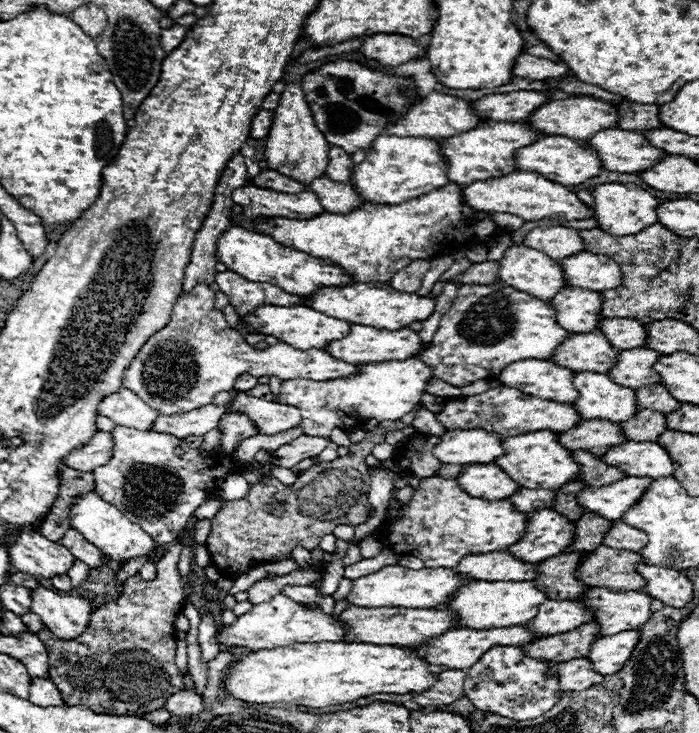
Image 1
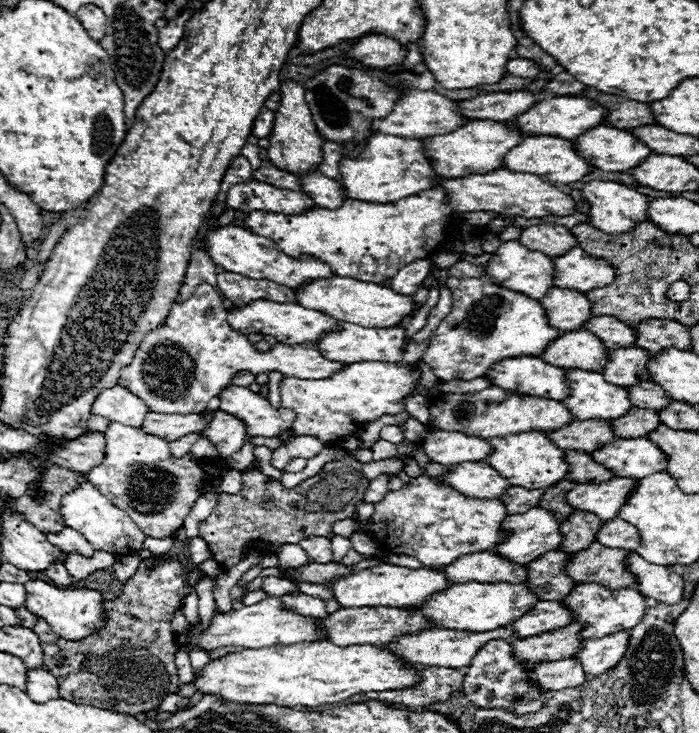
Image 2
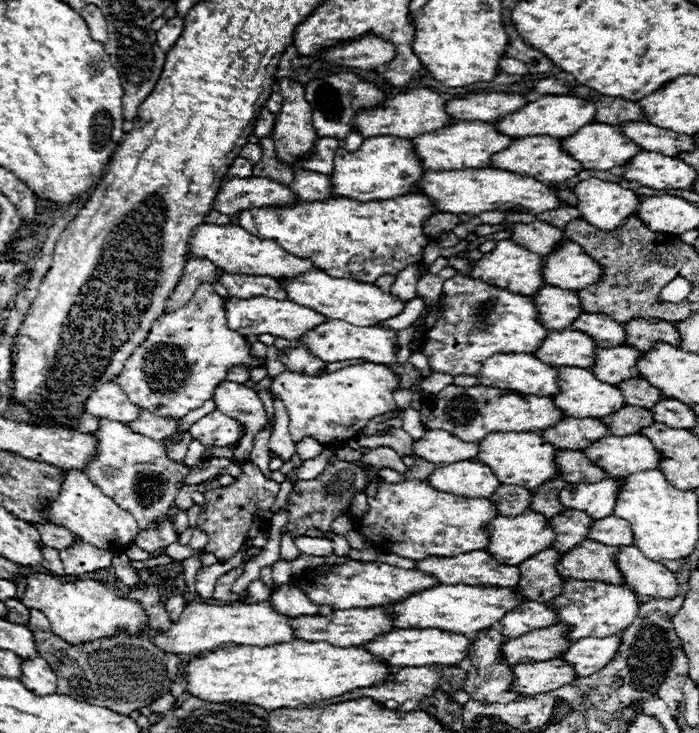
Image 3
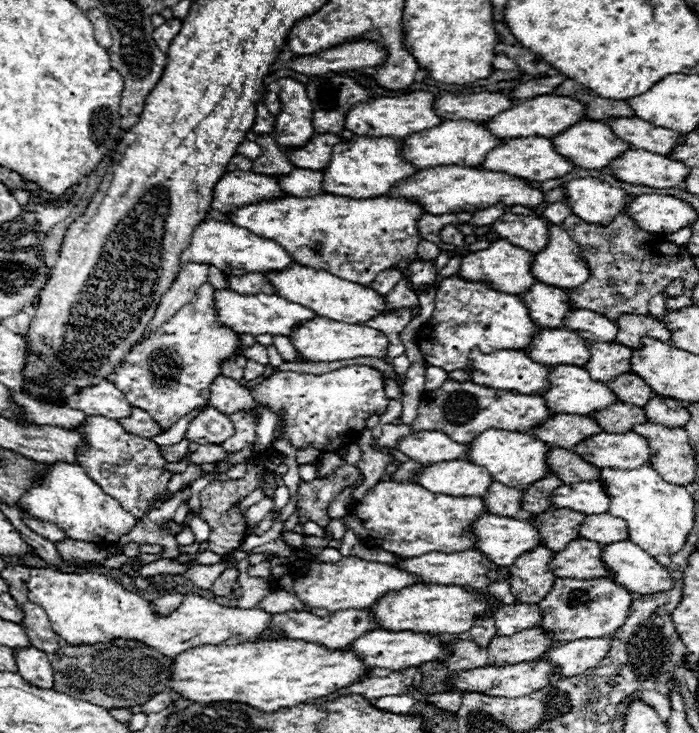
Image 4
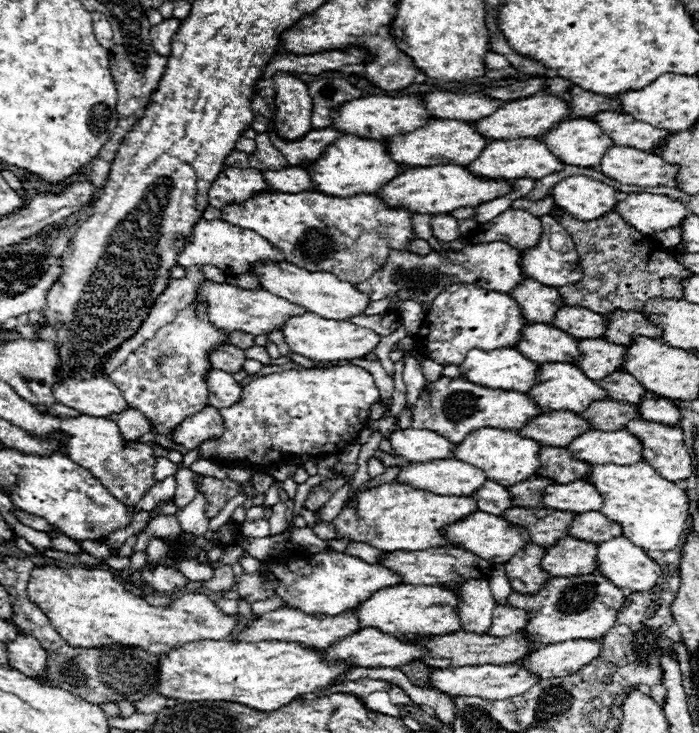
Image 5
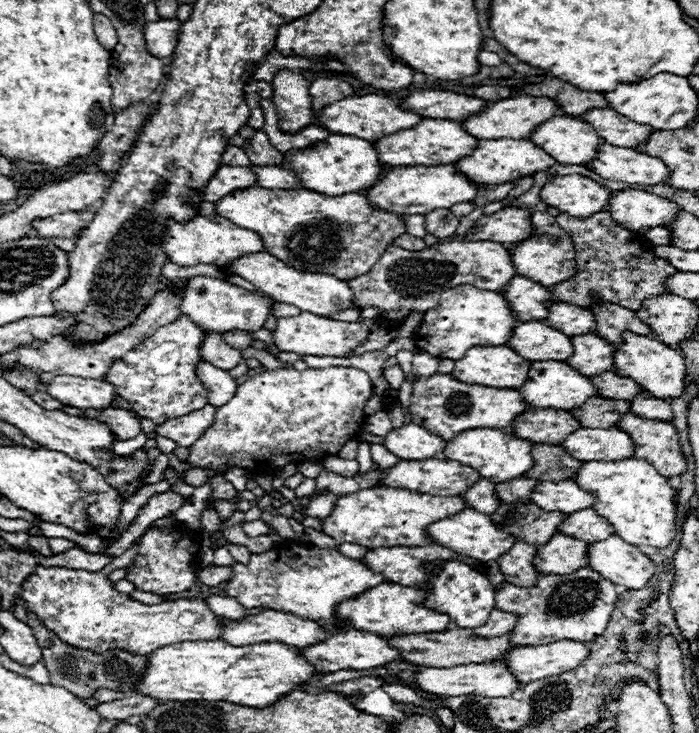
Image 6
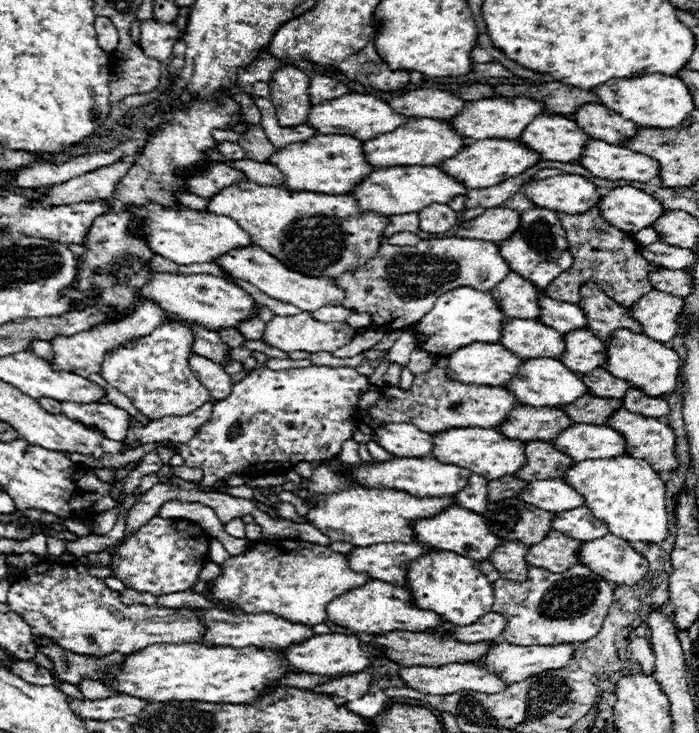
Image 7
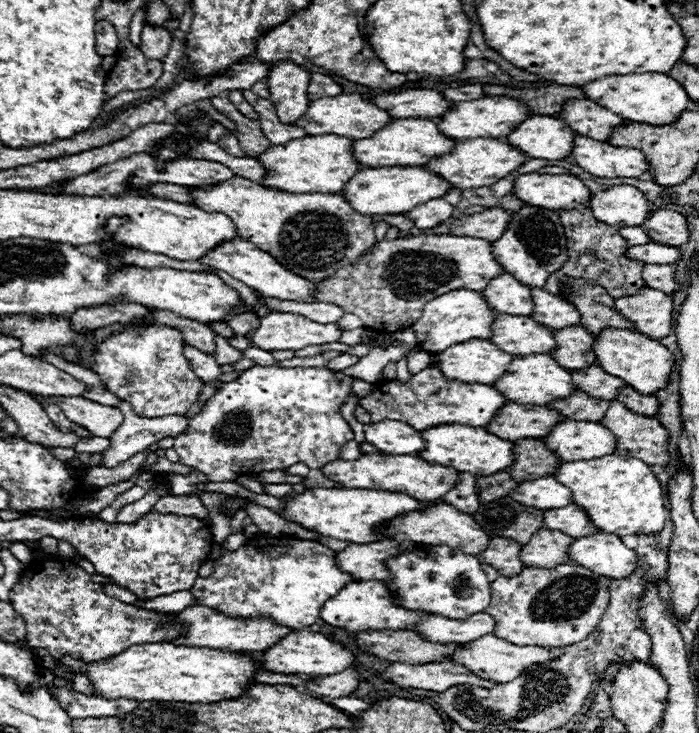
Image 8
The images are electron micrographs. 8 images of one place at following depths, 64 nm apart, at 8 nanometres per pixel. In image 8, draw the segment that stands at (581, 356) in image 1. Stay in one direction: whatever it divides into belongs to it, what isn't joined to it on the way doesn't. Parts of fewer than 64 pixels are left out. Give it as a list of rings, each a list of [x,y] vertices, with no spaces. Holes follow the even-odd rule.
[[[496,314],[492,322],[492,344],[514,356],[528,356],[528,352],[550,352],[556,342],[552,332],[528,316]]]

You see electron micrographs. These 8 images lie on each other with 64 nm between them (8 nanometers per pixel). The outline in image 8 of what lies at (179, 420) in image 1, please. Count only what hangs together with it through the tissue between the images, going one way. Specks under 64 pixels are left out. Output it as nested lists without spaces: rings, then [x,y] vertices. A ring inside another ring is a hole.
[[[36,394],[30,396],[40,404],[60,406],[62,412],[68,416],[68,420],[78,422],[80,426],[92,430],[96,436],[102,438],[108,438],[124,418],[118,408],[102,406],[80,396],[36,396]]]

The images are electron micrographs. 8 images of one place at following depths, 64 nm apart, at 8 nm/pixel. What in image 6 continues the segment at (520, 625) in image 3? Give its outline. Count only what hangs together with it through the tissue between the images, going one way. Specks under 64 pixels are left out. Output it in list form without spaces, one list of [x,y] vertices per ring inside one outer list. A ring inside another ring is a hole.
[[[492,610],[492,614],[488,616],[488,622],[480,628],[474,628],[474,636],[480,638],[496,638],[502,634],[508,634],[516,624],[516,616],[510,612],[502,612],[502,610]]]

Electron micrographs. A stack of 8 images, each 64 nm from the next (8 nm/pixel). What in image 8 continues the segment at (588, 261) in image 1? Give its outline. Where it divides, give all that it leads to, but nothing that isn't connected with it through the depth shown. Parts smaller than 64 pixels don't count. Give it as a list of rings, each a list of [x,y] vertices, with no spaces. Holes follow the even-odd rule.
[[[522,206],[520,210],[512,212],[508,228],[504,236],[490,242],[492,256],[502,264],[504,272],[512,274],[518,282],[528,286],[544,286],[546,278],[560,270],[562,264],[568,260],[566,254],[566,236],[556,210],[540,208],[540,206]]]

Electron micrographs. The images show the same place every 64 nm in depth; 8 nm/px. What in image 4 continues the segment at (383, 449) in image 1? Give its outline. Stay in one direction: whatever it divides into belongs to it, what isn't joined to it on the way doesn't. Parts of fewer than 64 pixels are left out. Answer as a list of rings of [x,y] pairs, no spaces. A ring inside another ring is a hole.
[[[364,429],[357,439],[357,444],[361,450],[358,468],[360,468],[362,474],[364,474],[364,484],[362,484],[360,488],[356,488],[356,492],[354,492],[354,500],[356,500],[356,502],[360,502],[362,496],[364,496],[376,482],[380,482],[380,480],[386,476],[386,464],[388,464],[388,462],[394,462],[396,466],[400,464],[400,462],[396,462],[390,454],[386,454],[386,452],[382,452],[382,450],[372,450],[372,448],[370,448],[371,439],[372,431],[370,429]]]

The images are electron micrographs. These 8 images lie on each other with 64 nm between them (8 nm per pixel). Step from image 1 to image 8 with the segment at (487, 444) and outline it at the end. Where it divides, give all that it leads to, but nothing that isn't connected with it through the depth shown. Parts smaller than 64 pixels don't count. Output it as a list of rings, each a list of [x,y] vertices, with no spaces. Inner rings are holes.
[[[380,420],[364,424],[364,438],[372,446],[376,446],[380,452],[386,454],[410,454],[414,456],[424,448],[424,440],[418,430],[404,422],[396,420]]]

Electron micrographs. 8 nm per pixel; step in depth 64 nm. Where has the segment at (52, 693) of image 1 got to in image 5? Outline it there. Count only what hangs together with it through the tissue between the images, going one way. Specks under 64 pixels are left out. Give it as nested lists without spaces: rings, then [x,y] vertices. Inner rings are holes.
[[[18,628],[16,640],[4,644],[8,648],[8,660],[18,672],[24,672],[24,676],[32,676],[32,678],[40,672],[46,674],[46,652],[44,648],[40,648],[34,636],[24,634]]]

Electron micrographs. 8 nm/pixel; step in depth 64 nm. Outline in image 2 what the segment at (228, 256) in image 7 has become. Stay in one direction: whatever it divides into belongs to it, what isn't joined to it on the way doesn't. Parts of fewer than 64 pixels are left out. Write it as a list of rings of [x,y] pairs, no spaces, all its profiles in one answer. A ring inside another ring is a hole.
[[[324,278],[324,280],[310,280],[308,284],[294,288],[294,296],[296,302],[324,312],[336,320],[342,322],[352,322],[352,324],[360,324],[360,326],[374,326],[374,328],[392,328],[396,326],[404,316],[408,314],[416,314],[418,308],[414,308],[414,302],[410,296],[402,296],[392,292],[390,288],[384,288],[380,284],[372,284],[372,282],[360,282],[360,280],[352,280],[352,278]]]

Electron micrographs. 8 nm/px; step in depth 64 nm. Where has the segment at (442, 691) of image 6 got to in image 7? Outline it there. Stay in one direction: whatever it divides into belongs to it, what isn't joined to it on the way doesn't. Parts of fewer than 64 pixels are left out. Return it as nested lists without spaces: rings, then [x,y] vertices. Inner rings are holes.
[[[444,664],[444,666],[402,666],[398,676],[408,688],[424,694],[452,694],[458,690],[476,692],[502,692],[508,684],[492,676],[484,668],[468,664]]]

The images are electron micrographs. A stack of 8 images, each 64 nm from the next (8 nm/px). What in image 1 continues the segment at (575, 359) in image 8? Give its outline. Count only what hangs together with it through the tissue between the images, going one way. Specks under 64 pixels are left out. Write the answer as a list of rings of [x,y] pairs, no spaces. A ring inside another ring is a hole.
[[[632,348],[632,350],[620,350],[616,356],[616,366],[608,372],[608,376],[628,388],[640,388],[648,384],[658,384],[660,376],[652,370],[652,364],[660,358],[658,352],[652,352],[648,348]]]

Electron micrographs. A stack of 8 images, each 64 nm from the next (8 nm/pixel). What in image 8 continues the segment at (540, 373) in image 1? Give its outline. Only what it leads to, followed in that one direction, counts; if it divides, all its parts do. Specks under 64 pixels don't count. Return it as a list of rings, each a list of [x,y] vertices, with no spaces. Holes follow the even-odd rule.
[[[468,340],[452,344],[444,352],[430,354],[430,362],[448,380],[492,384],[506,372],[512,354],[498,350],[488,340]]]

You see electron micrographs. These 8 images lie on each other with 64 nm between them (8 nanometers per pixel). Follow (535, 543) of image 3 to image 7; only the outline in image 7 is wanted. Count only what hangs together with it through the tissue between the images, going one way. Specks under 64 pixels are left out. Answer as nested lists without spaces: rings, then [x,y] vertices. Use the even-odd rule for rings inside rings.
[[[450,506],[446,510],[442,510],[440,514],[432,516],[432,518],[422,518],[422,520],[416,520],[414,526],[412,526],[414,534],[416,534],[416,540],[426,544],[426,546],[434,546],[434,548],[448,548],[452,552],[460,552],[462,556],[472,556],[474,560],[486,560],[492,550],[496,546],[500,546],[502,538],[494,536],[488,526],[484,524],[482,516],[476,514],[476,512],[468,512],[468,510],[462,510],[458,506]]]

